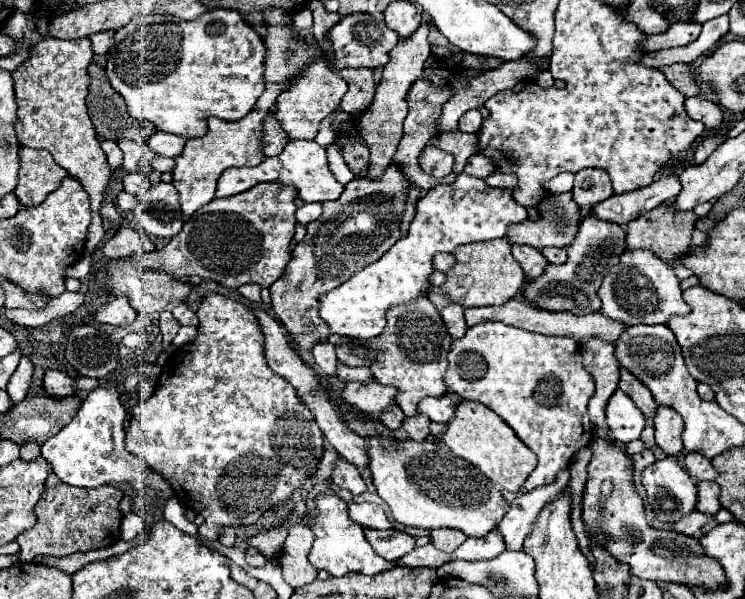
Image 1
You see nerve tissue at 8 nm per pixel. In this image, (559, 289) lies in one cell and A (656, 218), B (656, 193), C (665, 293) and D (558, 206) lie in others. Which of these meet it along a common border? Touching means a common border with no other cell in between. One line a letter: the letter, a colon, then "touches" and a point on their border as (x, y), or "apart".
A: touches (625, 237)
B: touches (606, 220)
C: touches (603, 279)
D: touches (576, 234)

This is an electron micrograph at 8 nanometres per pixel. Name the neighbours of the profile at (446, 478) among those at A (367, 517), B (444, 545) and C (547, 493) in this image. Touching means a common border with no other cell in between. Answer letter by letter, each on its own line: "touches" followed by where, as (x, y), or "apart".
A: touches (390, 516)
B: touches (451, 528)
C: touches (502, 518)

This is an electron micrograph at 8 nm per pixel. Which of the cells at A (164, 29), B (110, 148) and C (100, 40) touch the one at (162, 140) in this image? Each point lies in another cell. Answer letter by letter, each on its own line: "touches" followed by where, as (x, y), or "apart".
A: touches (172, 133)
B: apart
C: apart

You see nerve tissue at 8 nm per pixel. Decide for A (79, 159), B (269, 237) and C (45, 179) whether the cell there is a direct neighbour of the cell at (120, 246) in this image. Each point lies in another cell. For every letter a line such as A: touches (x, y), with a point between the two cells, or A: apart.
A: apart
B: touches (145, 251)
C: apart

